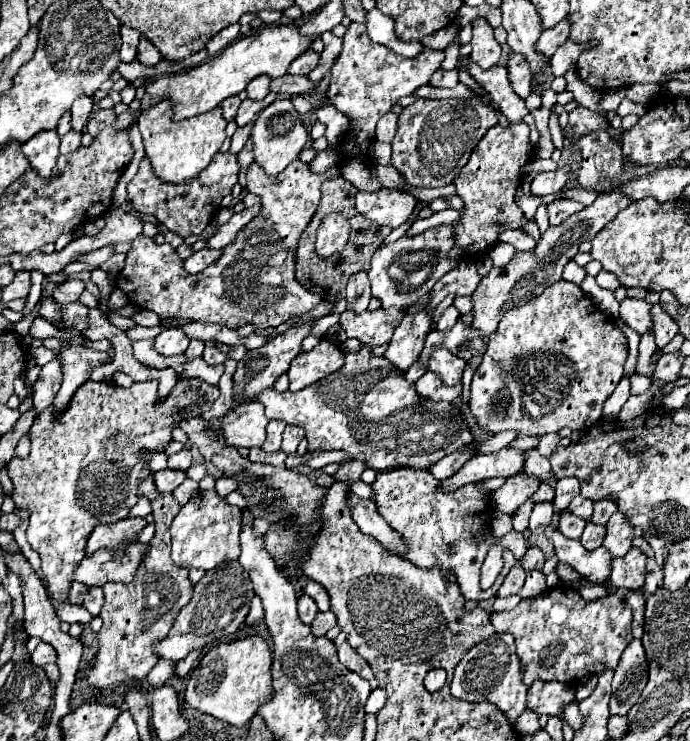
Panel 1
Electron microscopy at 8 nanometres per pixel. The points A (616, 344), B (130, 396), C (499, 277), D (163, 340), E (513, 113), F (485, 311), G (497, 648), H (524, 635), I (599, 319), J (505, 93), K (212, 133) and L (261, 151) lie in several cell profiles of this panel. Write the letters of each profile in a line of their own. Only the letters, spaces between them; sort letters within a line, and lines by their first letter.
A I
B
C F
D
E J
G
H
K
L

